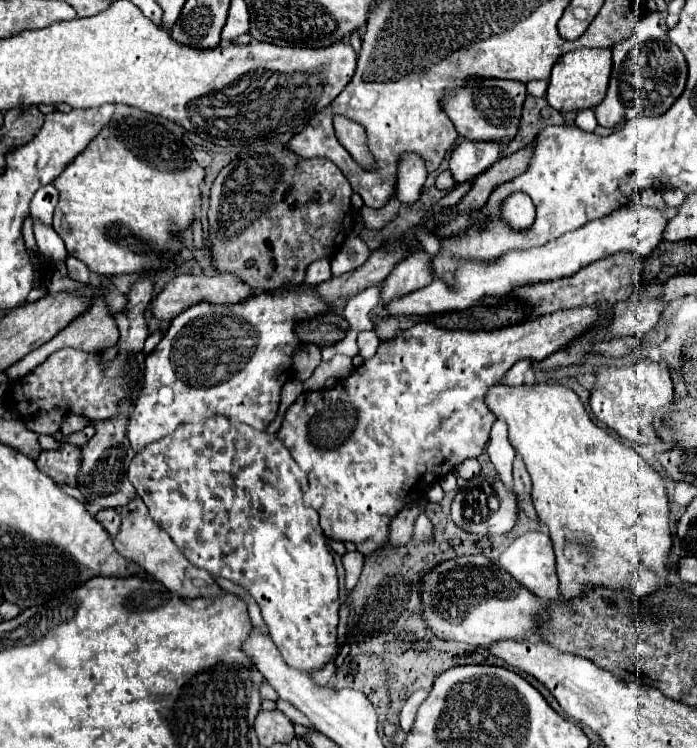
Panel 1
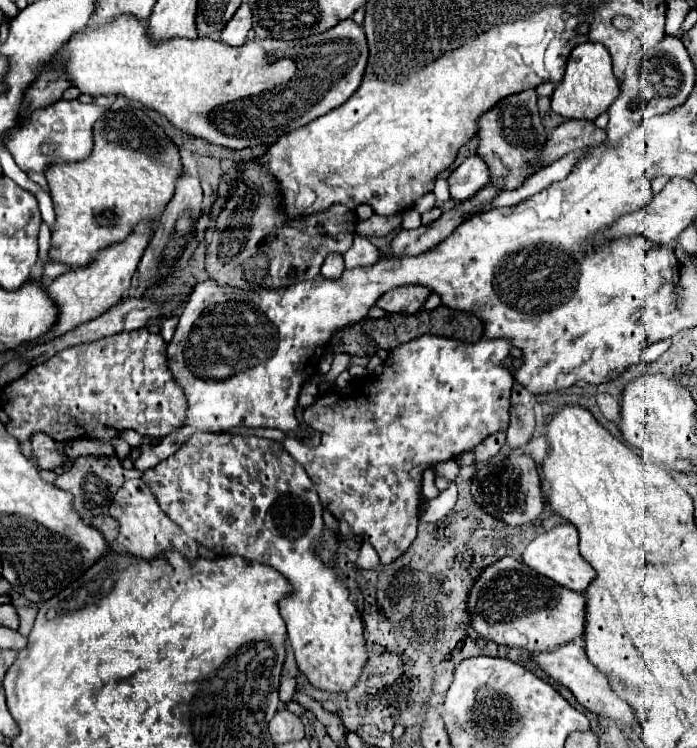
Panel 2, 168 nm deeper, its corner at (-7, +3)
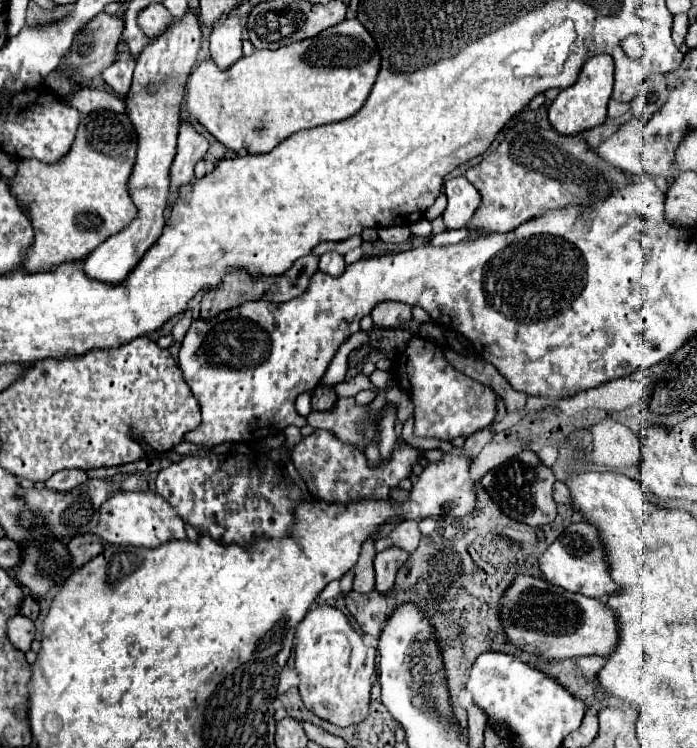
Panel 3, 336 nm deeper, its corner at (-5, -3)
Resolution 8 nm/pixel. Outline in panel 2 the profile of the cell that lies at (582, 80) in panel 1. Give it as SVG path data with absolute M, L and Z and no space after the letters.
M599 43L577 45L567 61L565 75L551 95L551 109L565 119L589 119L605 113L609 105L619 97L619 81L613 73L611 55Z

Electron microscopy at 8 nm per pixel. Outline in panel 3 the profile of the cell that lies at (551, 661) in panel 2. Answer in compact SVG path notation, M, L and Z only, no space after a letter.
M579 657L579 659L575 659L575 663L583 671L583 675L589 677L589 679L593 679L595 671L599 671L599 667L603 667L601 657Z

